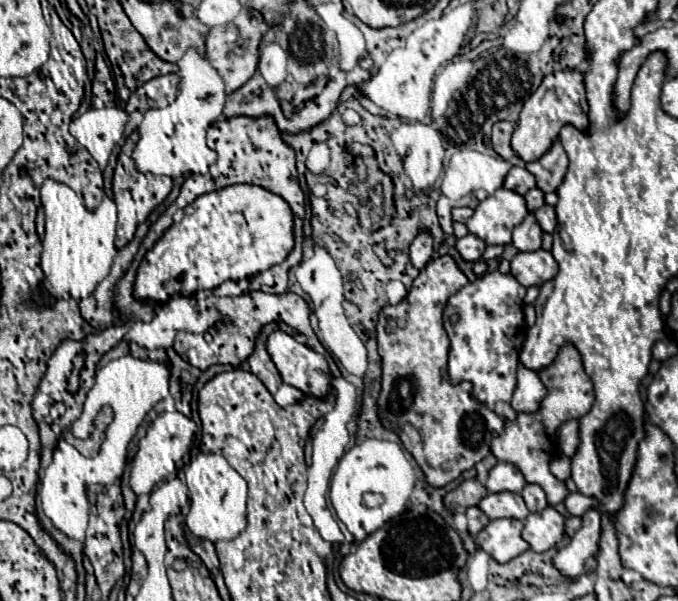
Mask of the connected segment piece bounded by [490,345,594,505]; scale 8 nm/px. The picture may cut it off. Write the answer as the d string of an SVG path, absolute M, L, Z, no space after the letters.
M564 345L560 349L556 361L538 373L544 385L548 387L548 397L544 399L544 405L540 405L540 413L518 413L516 421L506 421L506 429L500 437L492 439L490 449L498 461L510 463L518 467L518 471L524 475L526 483L536 483L544 489L548 503L556 505L562 503L564 497L568 495L568 489L562 481L558 481L550 469L548 463L552 459L552 443L556 443L556 429L568 421L568 419L580 419L588 409L592 407L594 401L594 391L592 391L592 381L584 373L580 355L572 345Z

